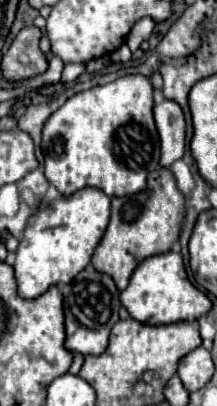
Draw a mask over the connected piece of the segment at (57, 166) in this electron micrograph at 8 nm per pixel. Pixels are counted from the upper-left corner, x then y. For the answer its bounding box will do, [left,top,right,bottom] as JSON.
[42,75,160,197]

